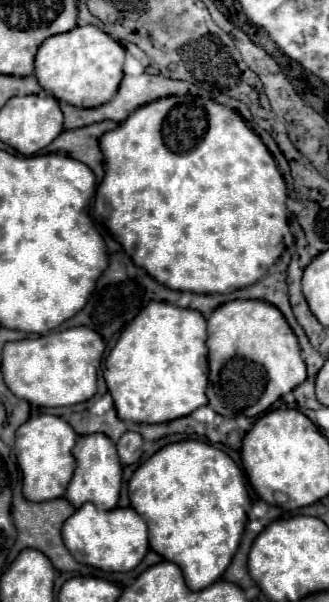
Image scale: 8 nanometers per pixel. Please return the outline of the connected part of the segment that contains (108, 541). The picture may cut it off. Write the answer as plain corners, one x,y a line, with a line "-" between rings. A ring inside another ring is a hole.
84,503
70,519
66,519
62,527
62,537
64,545
76,561
110,573
132,571
148,553
146,523
132,507
100,511
92,503

